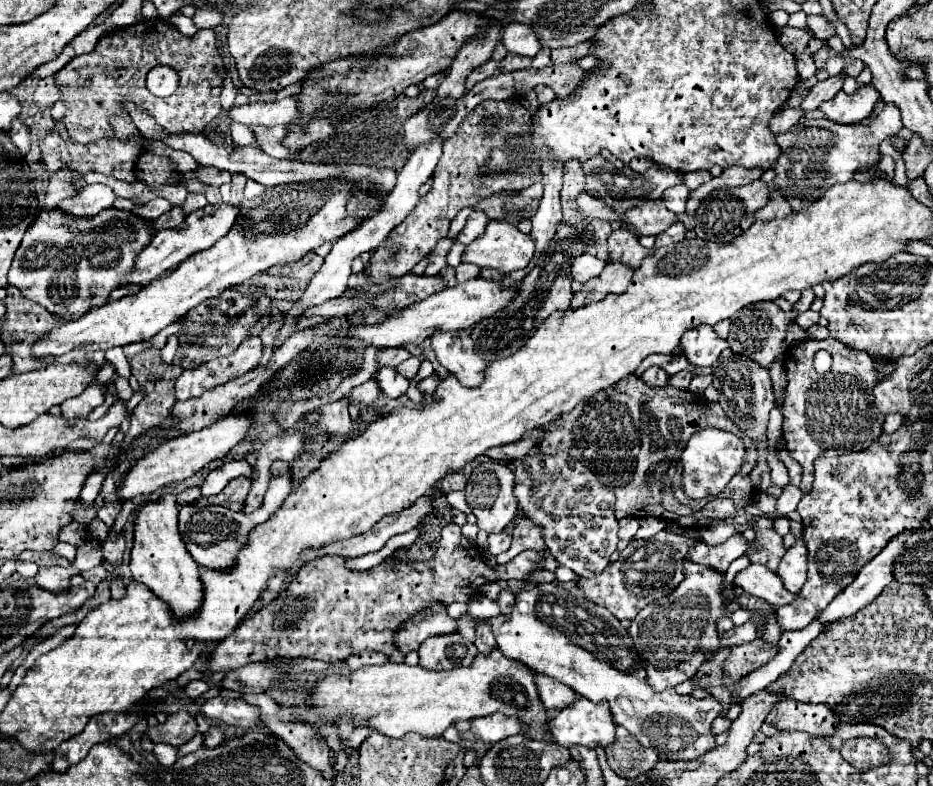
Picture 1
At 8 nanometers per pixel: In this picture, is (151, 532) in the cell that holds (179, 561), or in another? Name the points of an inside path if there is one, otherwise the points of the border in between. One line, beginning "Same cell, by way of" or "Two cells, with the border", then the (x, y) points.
Same cell, by way of (177, 558), (168, 554)

